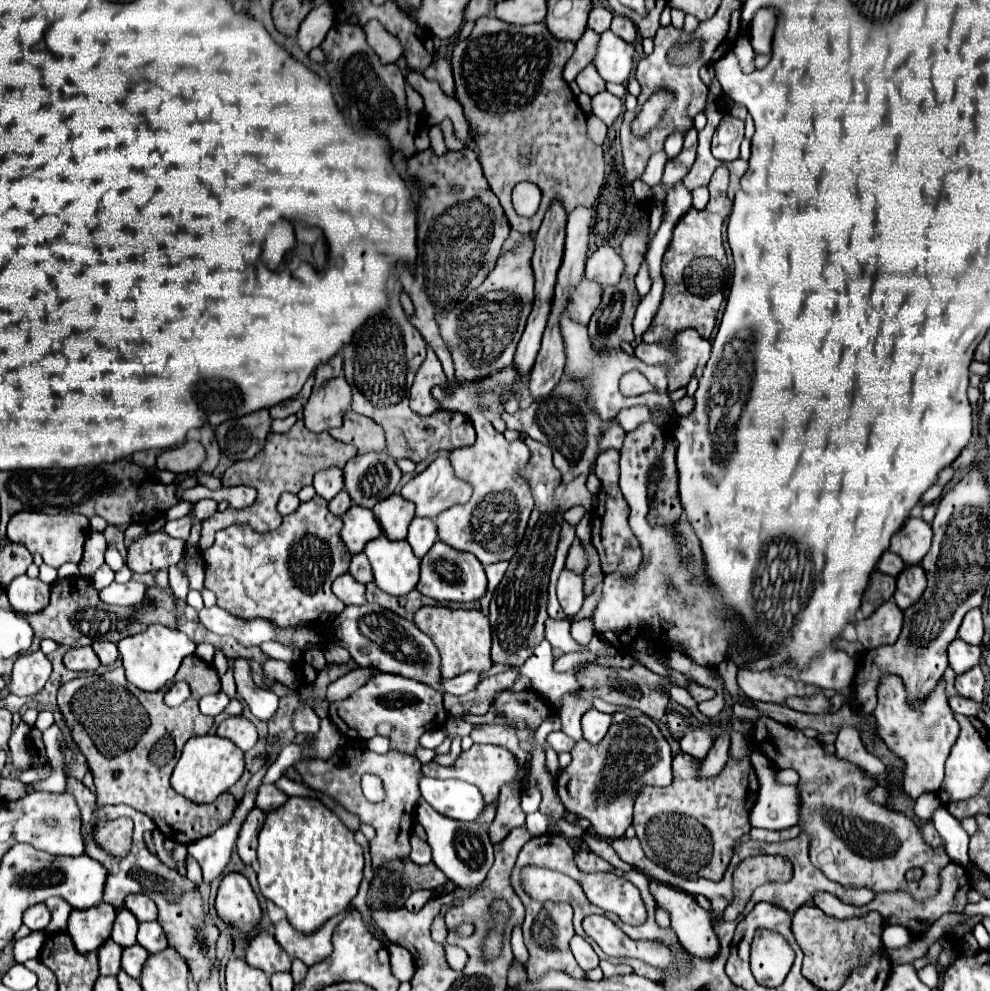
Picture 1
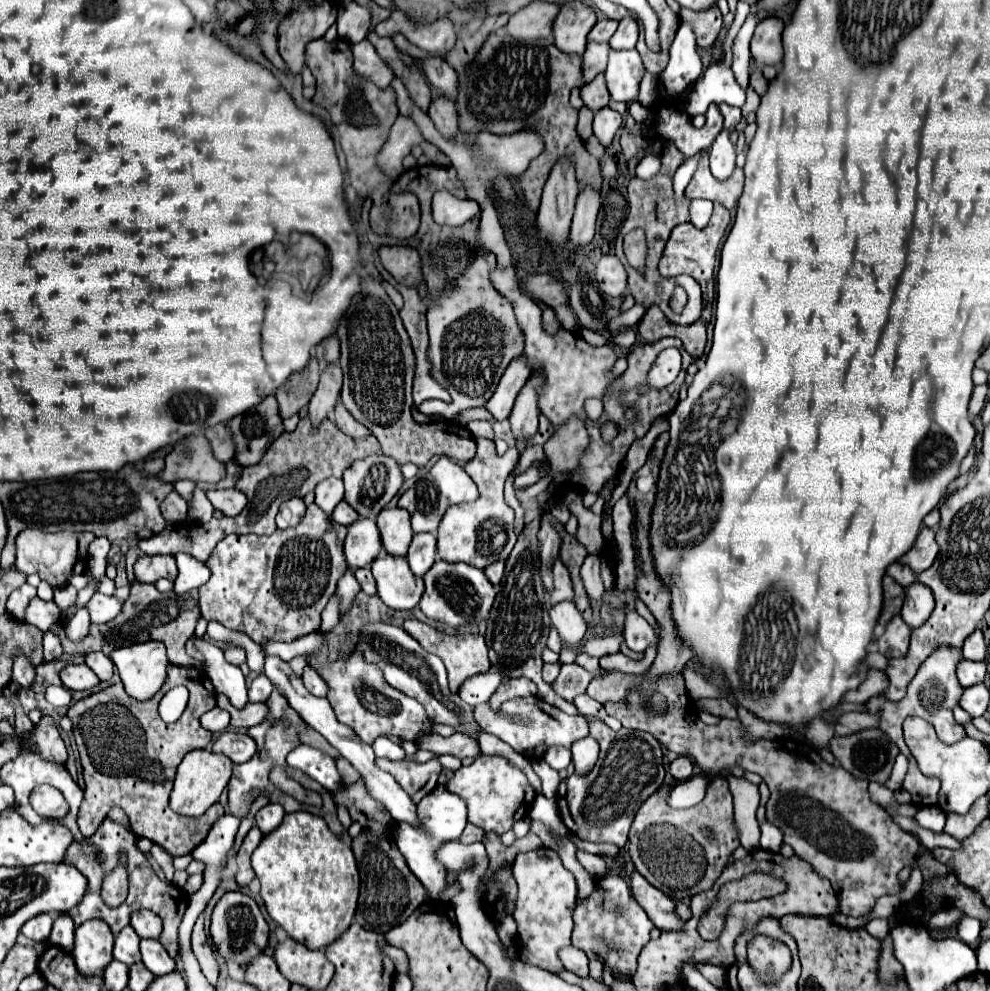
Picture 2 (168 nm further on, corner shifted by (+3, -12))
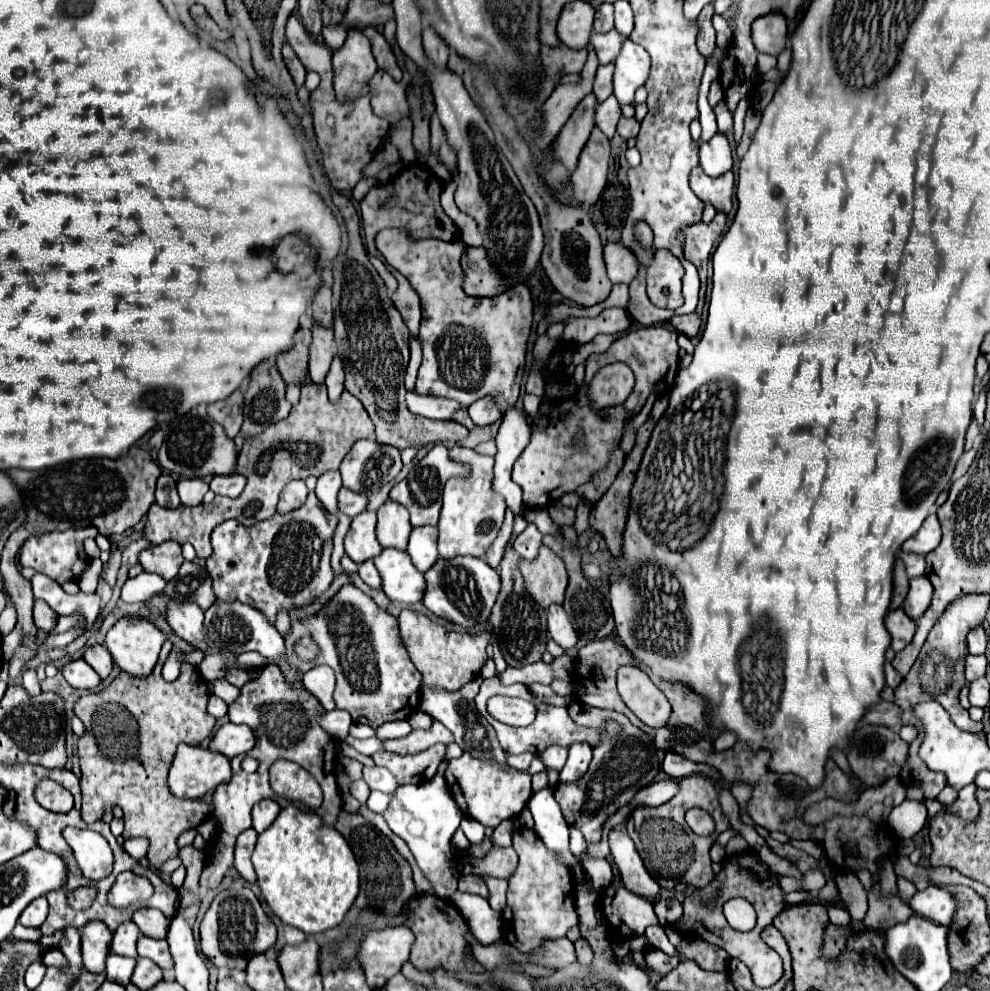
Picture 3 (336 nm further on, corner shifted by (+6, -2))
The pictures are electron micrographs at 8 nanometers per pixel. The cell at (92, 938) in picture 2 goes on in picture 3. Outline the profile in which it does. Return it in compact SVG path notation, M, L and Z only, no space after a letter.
M90 921L82 927L82 959L90 973L102 973L110 953L112 933L102 921Z

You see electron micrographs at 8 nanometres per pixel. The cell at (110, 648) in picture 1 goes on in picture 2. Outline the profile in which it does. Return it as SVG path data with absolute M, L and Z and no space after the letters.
M89 653L89 655L85 657L85 663L95 671L95 675L97 675L101 681L111 679L111 675L113 675L113 671L115 671L113 661L111 661L107 655L103 655L103 653Z

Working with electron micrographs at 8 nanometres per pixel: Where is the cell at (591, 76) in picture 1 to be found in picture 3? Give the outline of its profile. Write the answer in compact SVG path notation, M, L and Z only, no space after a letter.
M614 63L598 67L596 81L594 81L594 95L598 97L598 101L604 101L612 95L612 91L614 91L612 89L612 75L614 75Z

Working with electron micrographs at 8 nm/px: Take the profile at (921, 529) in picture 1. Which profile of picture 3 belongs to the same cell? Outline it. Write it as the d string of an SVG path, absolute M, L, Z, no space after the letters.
M928 515L926 521L922 523L922 527L918 529L918 533L914 537L910 537L908 541L904 541L902 551L904 553L920 553L926 555L930 551L936 549L936 545L940 545L942 533L940 533L940 523L936 515Z

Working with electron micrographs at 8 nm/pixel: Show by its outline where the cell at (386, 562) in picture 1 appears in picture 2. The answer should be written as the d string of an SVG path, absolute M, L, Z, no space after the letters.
M381 553L373 563L379 599L391 609L413 609L423 595L423 579L413 575L405 557Z

